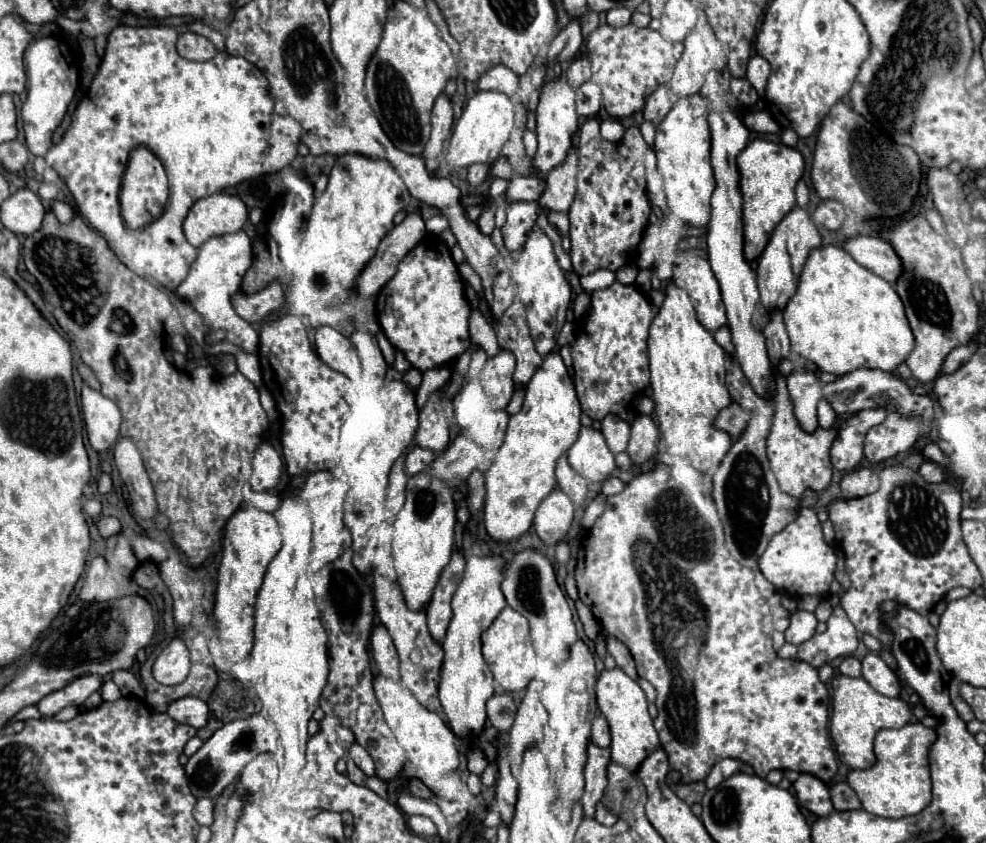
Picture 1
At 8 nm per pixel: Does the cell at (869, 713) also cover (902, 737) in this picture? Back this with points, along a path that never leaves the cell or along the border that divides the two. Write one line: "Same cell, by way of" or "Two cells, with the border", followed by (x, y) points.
Two cells, with the border (849, 770), (864, 770), (873, 767), (876, 762), (874, 751), (876, 735), (882, 729), (902, 728), (913, 719)

